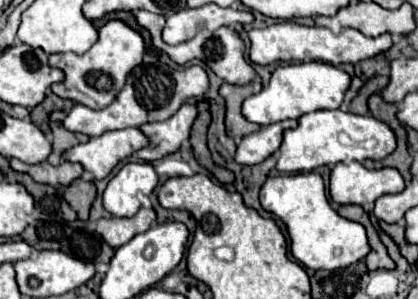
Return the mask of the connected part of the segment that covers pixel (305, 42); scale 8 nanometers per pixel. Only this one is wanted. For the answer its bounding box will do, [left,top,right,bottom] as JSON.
[249,21,391,65]

